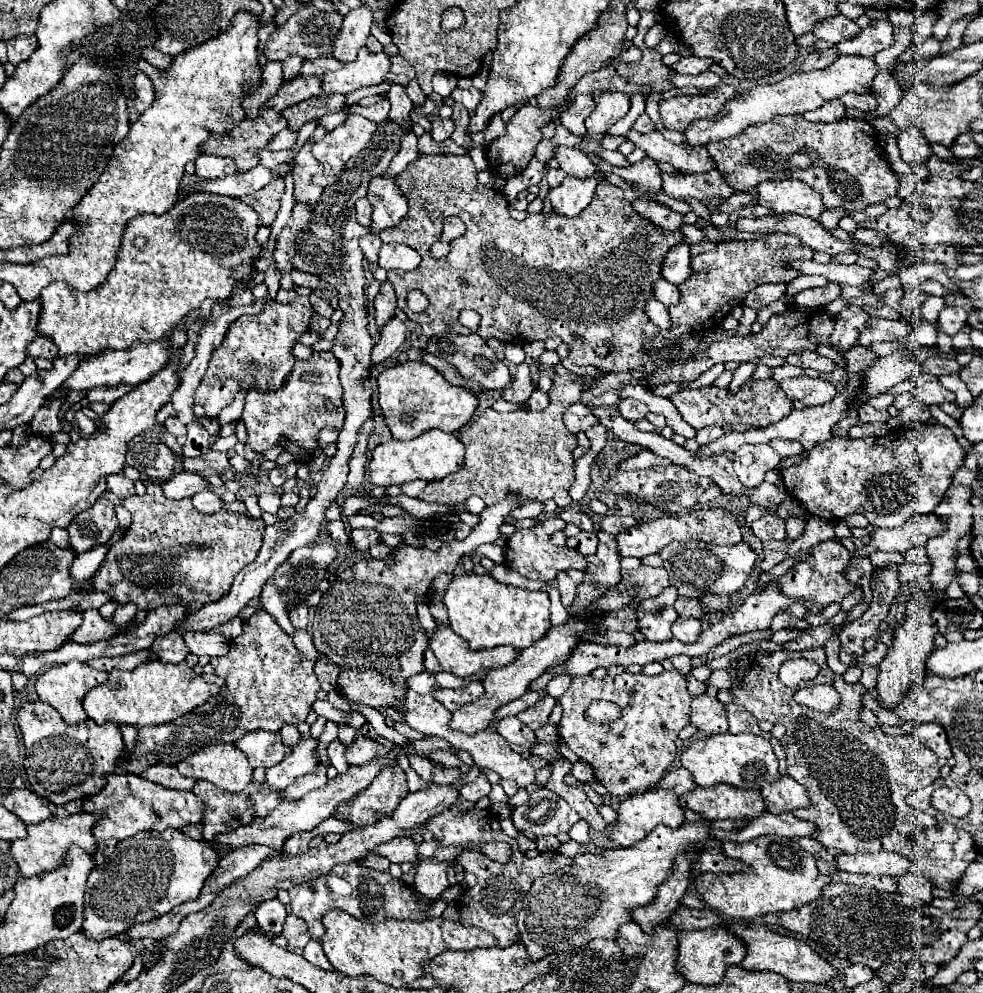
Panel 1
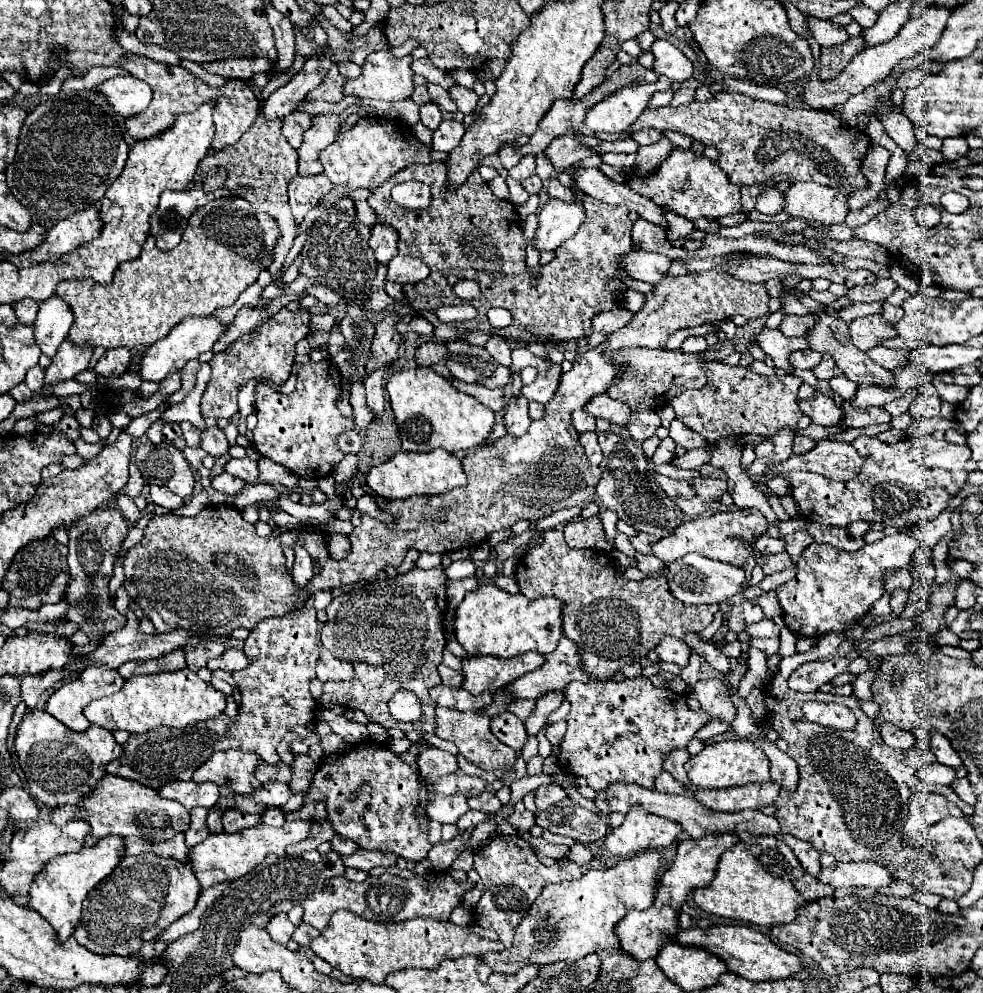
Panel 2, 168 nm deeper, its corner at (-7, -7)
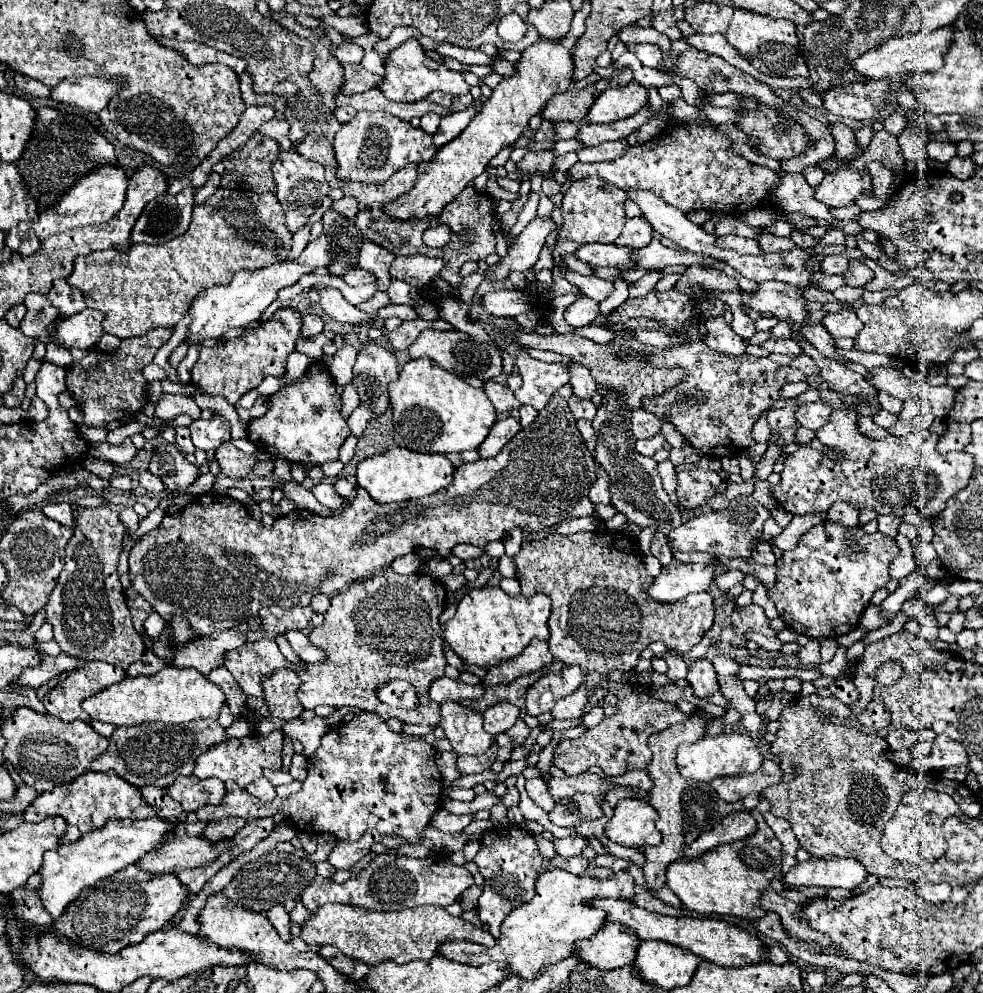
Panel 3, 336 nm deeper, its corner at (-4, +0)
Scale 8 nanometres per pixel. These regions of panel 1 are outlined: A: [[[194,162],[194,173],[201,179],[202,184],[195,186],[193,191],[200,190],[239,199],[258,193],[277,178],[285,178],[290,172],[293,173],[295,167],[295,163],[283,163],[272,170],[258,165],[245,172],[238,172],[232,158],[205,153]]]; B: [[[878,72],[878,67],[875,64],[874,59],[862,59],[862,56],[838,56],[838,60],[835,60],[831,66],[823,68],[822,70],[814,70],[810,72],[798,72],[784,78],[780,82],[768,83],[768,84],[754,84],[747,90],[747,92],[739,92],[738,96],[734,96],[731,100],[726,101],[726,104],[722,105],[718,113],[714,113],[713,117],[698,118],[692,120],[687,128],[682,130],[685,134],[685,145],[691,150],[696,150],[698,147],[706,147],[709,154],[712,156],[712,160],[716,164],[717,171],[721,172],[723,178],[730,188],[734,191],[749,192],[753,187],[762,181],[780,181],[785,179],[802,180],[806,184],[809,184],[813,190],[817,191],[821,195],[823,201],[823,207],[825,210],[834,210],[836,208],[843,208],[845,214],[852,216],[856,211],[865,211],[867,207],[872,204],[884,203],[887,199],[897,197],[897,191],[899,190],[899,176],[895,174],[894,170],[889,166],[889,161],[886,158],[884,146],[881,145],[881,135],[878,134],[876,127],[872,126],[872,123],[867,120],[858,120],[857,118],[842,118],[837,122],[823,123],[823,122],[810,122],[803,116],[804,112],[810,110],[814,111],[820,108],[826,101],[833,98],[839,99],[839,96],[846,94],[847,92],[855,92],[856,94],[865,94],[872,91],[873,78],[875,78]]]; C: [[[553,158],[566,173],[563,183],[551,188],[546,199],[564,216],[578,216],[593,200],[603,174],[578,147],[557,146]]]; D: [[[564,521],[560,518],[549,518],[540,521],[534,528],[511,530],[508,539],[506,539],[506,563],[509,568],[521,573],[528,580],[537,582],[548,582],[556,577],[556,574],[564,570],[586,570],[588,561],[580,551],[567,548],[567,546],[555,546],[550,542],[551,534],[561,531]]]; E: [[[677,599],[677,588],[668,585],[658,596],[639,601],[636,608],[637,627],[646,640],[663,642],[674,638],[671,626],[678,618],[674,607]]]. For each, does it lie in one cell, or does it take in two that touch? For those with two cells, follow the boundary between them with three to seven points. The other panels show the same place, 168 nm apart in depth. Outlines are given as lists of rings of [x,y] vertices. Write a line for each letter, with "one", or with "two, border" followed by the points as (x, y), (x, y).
A: two, border (238, 172), (220, 177), (202, 182)
B: two, border (802, 115), (781, 115), (768, 122), (752, 123), (736, 136), (712, 141), (707, 147)
C: two, border (566, 175), (579, 177), (591, 174), (602, 175)
D: one
E: one

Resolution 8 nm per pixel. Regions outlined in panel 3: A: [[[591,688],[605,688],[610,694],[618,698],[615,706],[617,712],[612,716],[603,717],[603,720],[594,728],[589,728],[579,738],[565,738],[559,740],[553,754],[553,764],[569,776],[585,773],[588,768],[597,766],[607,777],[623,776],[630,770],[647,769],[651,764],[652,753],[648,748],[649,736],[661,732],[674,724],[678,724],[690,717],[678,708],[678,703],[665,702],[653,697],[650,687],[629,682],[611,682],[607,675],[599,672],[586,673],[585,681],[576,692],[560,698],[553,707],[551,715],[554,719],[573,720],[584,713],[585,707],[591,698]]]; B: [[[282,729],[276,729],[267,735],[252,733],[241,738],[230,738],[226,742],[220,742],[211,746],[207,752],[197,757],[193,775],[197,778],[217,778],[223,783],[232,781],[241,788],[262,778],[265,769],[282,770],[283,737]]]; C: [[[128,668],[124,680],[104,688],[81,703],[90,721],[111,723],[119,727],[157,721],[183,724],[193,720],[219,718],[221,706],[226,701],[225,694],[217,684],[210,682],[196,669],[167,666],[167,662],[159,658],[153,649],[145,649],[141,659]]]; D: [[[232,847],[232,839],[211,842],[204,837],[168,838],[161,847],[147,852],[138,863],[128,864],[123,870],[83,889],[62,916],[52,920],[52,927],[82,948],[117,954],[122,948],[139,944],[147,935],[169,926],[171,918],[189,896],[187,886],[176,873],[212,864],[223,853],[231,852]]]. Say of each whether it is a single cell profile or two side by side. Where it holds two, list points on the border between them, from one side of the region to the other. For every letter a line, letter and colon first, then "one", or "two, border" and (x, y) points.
A: one
B: one
C: two, border (167, 666), (154, 674), (126, 676)
D: two, border (137, 863), (151, 874), (165, 872), (175, 874)

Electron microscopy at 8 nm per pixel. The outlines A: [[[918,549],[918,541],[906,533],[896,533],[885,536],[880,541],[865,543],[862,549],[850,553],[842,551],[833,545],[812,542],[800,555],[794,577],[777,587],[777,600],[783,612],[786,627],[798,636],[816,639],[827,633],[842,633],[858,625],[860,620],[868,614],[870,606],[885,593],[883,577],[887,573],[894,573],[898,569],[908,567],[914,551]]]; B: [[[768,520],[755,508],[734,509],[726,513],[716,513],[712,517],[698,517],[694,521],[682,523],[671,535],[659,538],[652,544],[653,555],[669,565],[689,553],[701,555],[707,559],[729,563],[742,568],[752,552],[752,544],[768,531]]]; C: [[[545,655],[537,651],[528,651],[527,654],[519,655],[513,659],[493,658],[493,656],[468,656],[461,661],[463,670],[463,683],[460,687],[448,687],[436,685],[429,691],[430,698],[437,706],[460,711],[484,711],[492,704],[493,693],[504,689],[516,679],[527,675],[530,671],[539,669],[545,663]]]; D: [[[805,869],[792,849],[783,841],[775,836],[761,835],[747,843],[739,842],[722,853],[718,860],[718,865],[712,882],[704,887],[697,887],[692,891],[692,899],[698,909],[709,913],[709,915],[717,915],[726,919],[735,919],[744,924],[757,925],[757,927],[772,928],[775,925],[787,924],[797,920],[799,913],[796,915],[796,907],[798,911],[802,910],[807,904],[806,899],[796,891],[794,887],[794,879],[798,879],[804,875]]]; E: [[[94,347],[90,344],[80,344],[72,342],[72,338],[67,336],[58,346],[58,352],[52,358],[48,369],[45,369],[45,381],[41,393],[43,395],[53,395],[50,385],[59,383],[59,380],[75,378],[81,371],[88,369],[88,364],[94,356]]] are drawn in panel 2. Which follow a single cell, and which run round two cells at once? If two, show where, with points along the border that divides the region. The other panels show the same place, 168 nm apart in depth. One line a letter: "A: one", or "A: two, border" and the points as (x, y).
A: one
B: one
C: two, border (461, 686), (473, 694), (480, 694), (484, 690), (492, 694)
D: one
E: one

